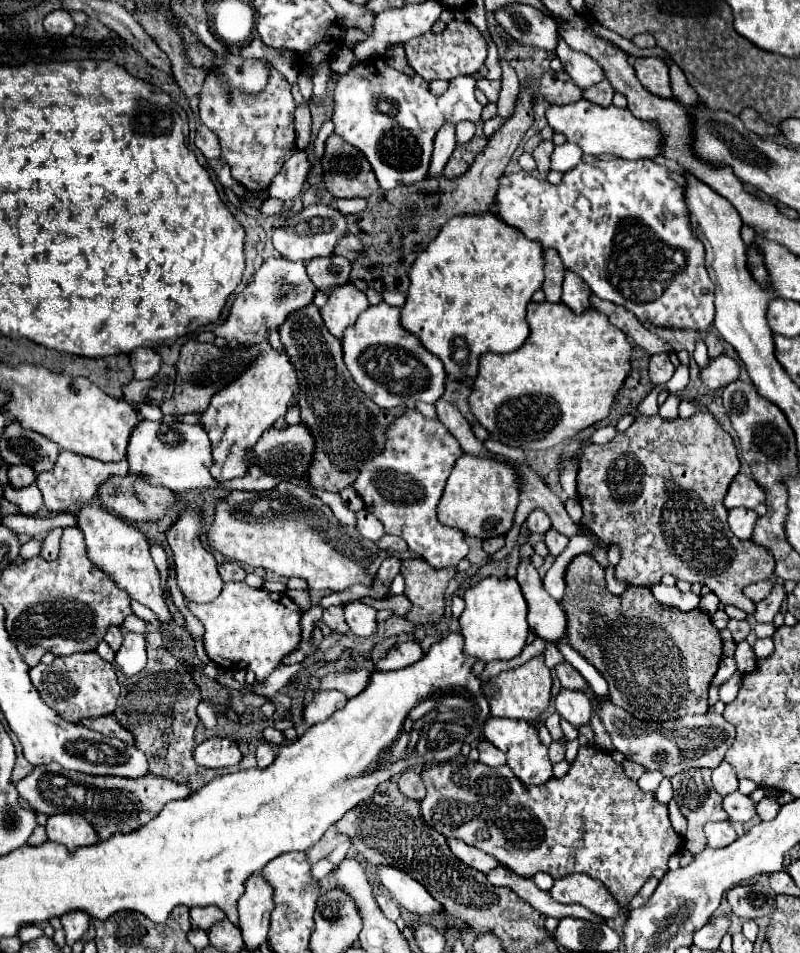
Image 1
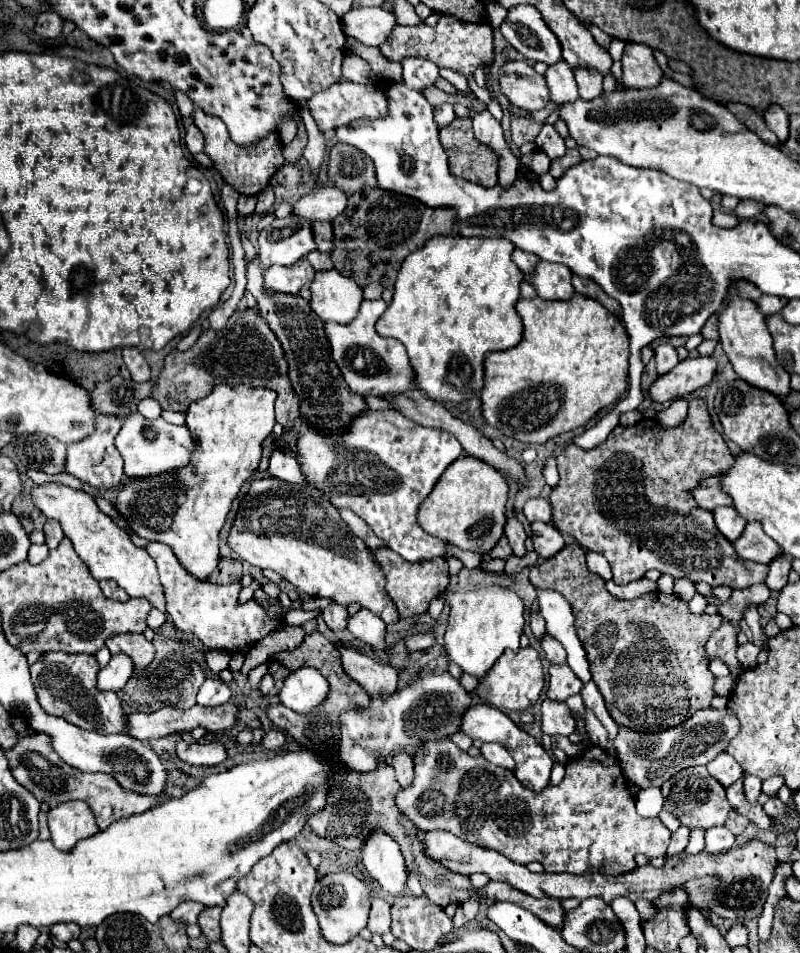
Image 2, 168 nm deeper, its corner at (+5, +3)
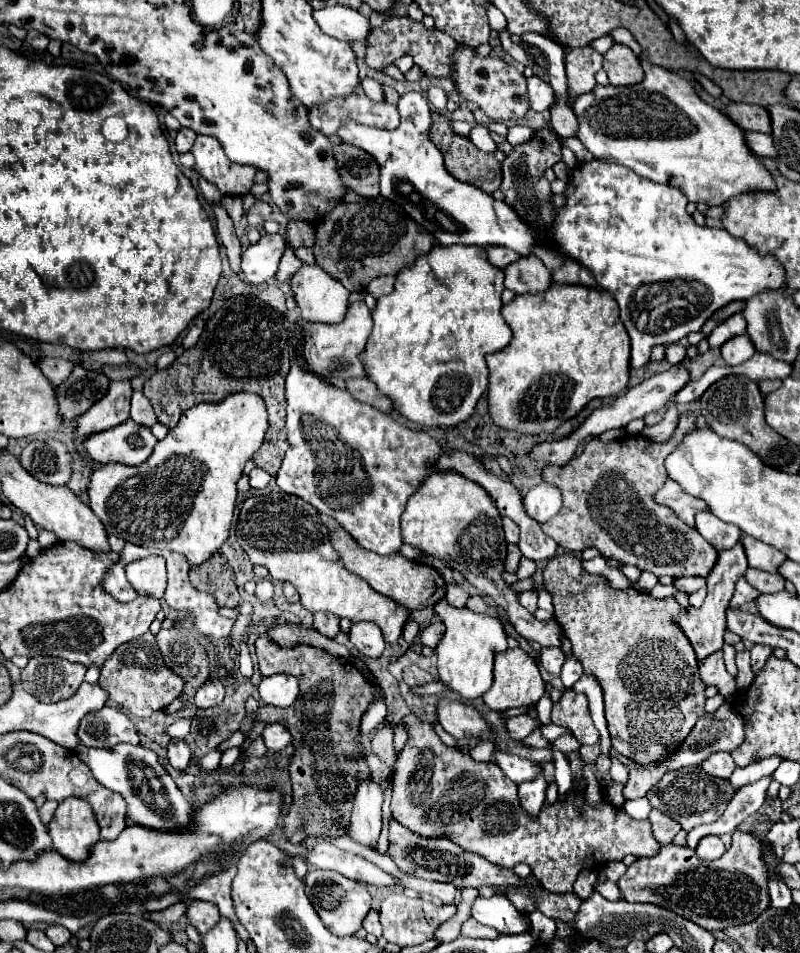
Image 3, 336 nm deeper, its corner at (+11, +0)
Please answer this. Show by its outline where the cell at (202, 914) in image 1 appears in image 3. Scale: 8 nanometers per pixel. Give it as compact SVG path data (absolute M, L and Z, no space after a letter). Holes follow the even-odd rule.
M176 903L176 905L170 905L166 907L164 911L156 911L156 913L142 913L144 919L150 919L154 923L162 923L162 921L168 921L168 923L176 923L186 911L186 903Z

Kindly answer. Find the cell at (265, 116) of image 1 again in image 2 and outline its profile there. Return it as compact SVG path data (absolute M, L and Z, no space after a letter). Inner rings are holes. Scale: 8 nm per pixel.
M200 108L194 110L192 118L194 118L194 124L200 128L200 132L206 138L204 152L214 160L216 170L222 174L224 182L230 184L236 192L240 192L244 196L256 196L258 192L262 192L268 186L270 178L276 174L276 170L282 168L286 162L284 154L282 154L282 142L276 132L270 132L266 138L258 140L254 146L238 146L236 142L230 140L228 128L220 118L206 114Z

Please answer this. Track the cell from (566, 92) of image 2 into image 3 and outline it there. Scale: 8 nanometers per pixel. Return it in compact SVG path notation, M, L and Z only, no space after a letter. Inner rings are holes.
M536 75L528 79L528 103L532 111L548 111L552 105L552 89L548 89L546 83Z

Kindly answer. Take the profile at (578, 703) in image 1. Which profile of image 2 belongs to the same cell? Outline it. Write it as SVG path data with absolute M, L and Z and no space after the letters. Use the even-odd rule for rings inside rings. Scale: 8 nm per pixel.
M550 666L550 684L548 684L548 698L554 702L566 702L570 696L580 694L582 682L568 666Z

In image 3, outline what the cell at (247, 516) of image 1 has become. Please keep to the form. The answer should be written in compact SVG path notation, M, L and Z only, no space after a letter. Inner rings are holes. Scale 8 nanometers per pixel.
M282 491L256 493L242 505L236 539L254 565L268 567L272 579L290 581L300 593L300 603L308 611L324 611L340 619L348 617L352 623L372 621L382 629L386 643L396 643L400 639L410 619L410 609L372 591L364 579L340 567L340 559L336 559L336 551L332 551L328 543L328 529L320 523L318 511L312 509L312 505L294 495L284 495Z

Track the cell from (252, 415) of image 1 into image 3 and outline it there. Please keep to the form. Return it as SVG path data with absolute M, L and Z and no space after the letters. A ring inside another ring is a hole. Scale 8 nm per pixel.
M236 393L220 403L200 403L180 417L178 425L156 443L146 463L128 467L120 463L100 465L88 479L88 505L100 517L108 535L122 537L142 547L178 551L188 557L190 565L200 565L228 539L234 507L236 481L242 477L246 461L260 449L268 429L268 413L258 395Z

